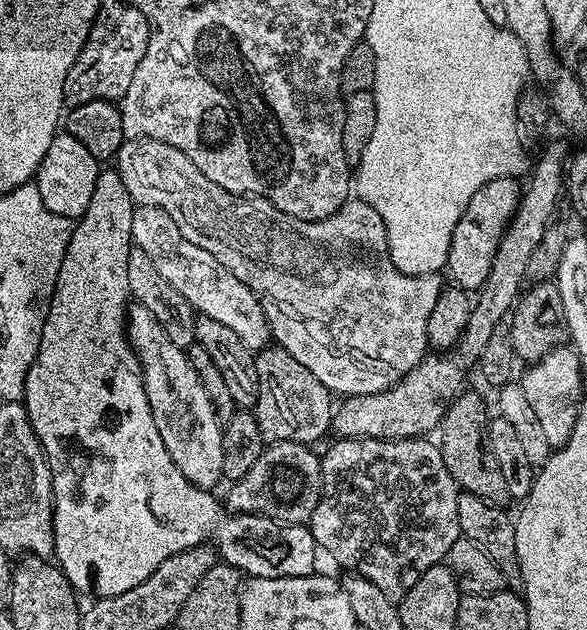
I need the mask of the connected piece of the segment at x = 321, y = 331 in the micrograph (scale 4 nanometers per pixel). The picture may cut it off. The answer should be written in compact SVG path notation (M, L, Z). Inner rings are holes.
M303 315L303 319L287 319L287 341L289 345L281 346L299 361L299 365L311 369L319 381L323 381L325 388L337 397L348 397L350 395L374 395L380 391L386 391L394 387L400 379L407 377L409 367L395 367L385 359L373 357L351 343L345 343L345 331L339 325L333 325L329 321L319 321L315 317Z

